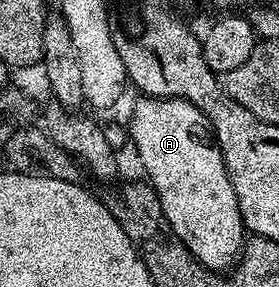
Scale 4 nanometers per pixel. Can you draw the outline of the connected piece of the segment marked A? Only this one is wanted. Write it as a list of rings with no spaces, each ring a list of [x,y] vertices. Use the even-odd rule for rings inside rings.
[[[143,96],[142,101],[138,101],[134,105],[134,110],[130,113],[130,137],[134,140],[134,149],[138,152],[138,161],[142,164],[145,180],[153,185],[154,190],[158,193],[160,199],[160,207],[164,211],[164,215],[168,219],[168,223],[172,227],[172,231],[184,243],[184,247],[198,260],[201,265],[215,271],[233,270],[236,262],[239,260],[242,246],[244,244],[244,226],[242,224],[242,216],[240,215],[240,207],[236,199],[236,191],[230,182],[230,176],[226,170],[226,164],[222,158],[222,152],[217,141],[214,140],[214,131],[210,127],[210,120],[204,115],[204,111],[200,111],[200,107],[196,107],[192,103],[180,100],[178,97],[147,97]]]

